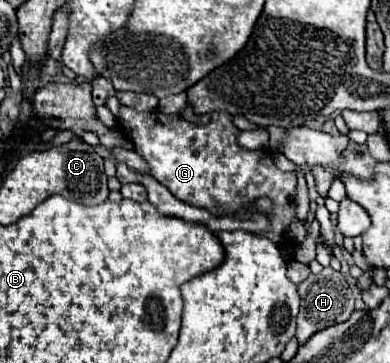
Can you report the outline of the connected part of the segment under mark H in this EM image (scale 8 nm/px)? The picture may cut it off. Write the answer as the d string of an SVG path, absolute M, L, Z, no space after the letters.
M325 267L319 275L311 273L305 281L297 285L297 289L301 295L301 309L297 315L297 333L295 333L299 345L305 345L307 339L317 331L347 321L349 315L355 311L355 299L345 275L331 267Z

